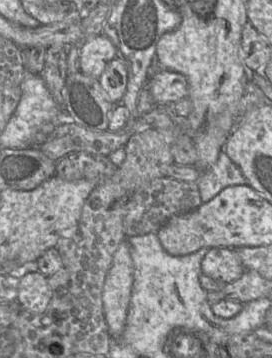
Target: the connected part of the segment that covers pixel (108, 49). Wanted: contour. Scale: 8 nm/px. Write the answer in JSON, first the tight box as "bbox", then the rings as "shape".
{"bbox":[79,34,116,79],"shape":[[[103,34],[83,40],[79,45],[80,72],[98,79],[107,64],[116,57],[116,48]]]}

